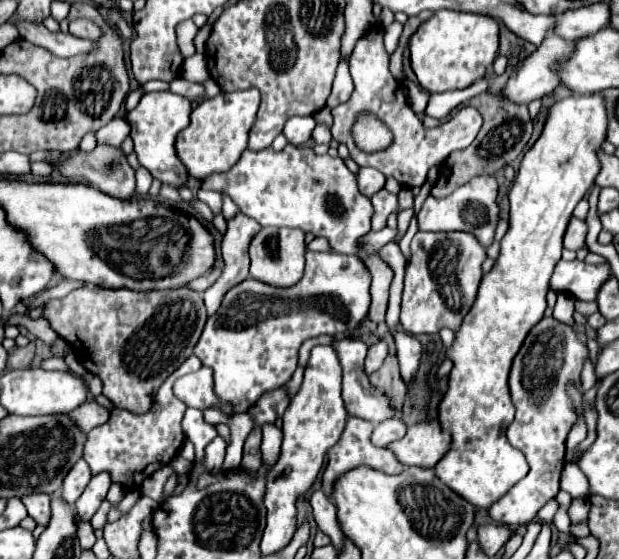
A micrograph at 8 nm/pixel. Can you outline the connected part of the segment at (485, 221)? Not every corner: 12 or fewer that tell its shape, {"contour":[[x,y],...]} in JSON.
{"contour":[[496,179],[426,197],[420,231],[470,231],[484,247],[500,221]]}

